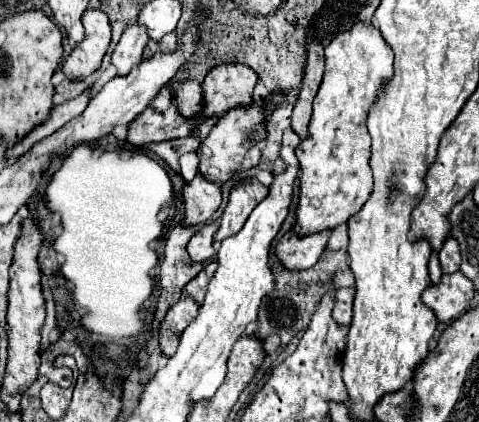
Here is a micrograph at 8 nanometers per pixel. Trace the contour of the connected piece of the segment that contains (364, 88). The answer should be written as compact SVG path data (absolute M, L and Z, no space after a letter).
M356 21L350 29L340 31L324 53L326 73L314 97L310 137L296 147L302 171L296 231L302 235L336 229L358 213L370 197L372 137L366 121L382 85L394 75L394 51L374 23Z

